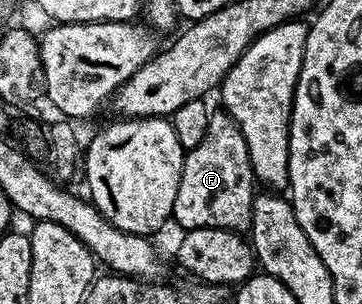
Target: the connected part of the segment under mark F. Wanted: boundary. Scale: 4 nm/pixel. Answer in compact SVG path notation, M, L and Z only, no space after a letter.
M222 110L212 111L209 118L209 130L205 130L205 138L201 138L201 142L195 148L186 149L183 158L183 169L181 170L181 178L177 186L177 198L175 199L175 211L173 213L174 223L180 224L180 229L186 230L189 228L224 228L230 232L237 232L240 234L246 233L251 227L251 207L257 195L257 181L255 179L255 171L251 169L251 159L249 158L249 150L245 146L245 138L241 134L241 130L233 122L233 118L228 116Z

